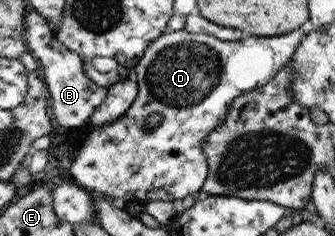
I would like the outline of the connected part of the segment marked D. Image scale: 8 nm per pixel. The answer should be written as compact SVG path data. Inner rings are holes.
M295 29L275 37L242 35L235 40L221 41L205 33L187 33L185 30L164 31L156 37L136 61L132 76L137 93L125 113L103 127L95 127L86 133L70 173L81 188L107 197L119 197L124 202L175 201L192 193L200 193L208 167L201 145L211 129L219 125L227 115L229 103L249 89L255 89L268 81L287 63L305 36L305 29ZM159 113L159 124L143 134L142 121L151 114Z

